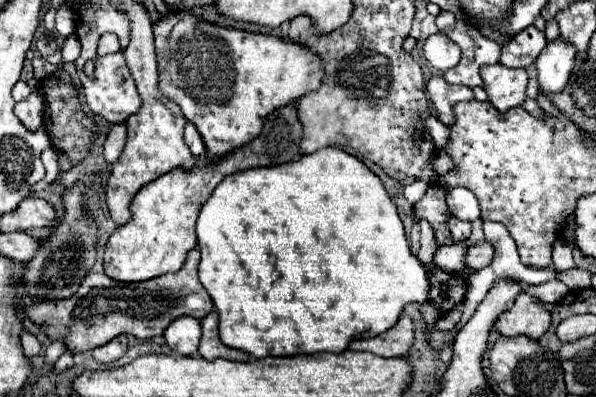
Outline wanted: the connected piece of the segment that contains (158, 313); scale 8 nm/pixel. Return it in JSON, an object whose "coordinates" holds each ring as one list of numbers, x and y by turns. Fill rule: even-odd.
{"coordinates":[[193,249,177,273,167,273,141,283,119,283,109,279,105,273,91,271,71,299,39,301,31,307,23,307,23,313,29,315,31,321,47,325,47,335,53,341,63,341,73,353,95,349,123,333,135,335,137,339,151,339,155,335,163,335,169,323,177,317,191,315,195,319,203,319,213,309,213,301,197,277,197,265,199,251],[189,293,201,295,205,307,199,311,189,309,185,305,185,297]]}

